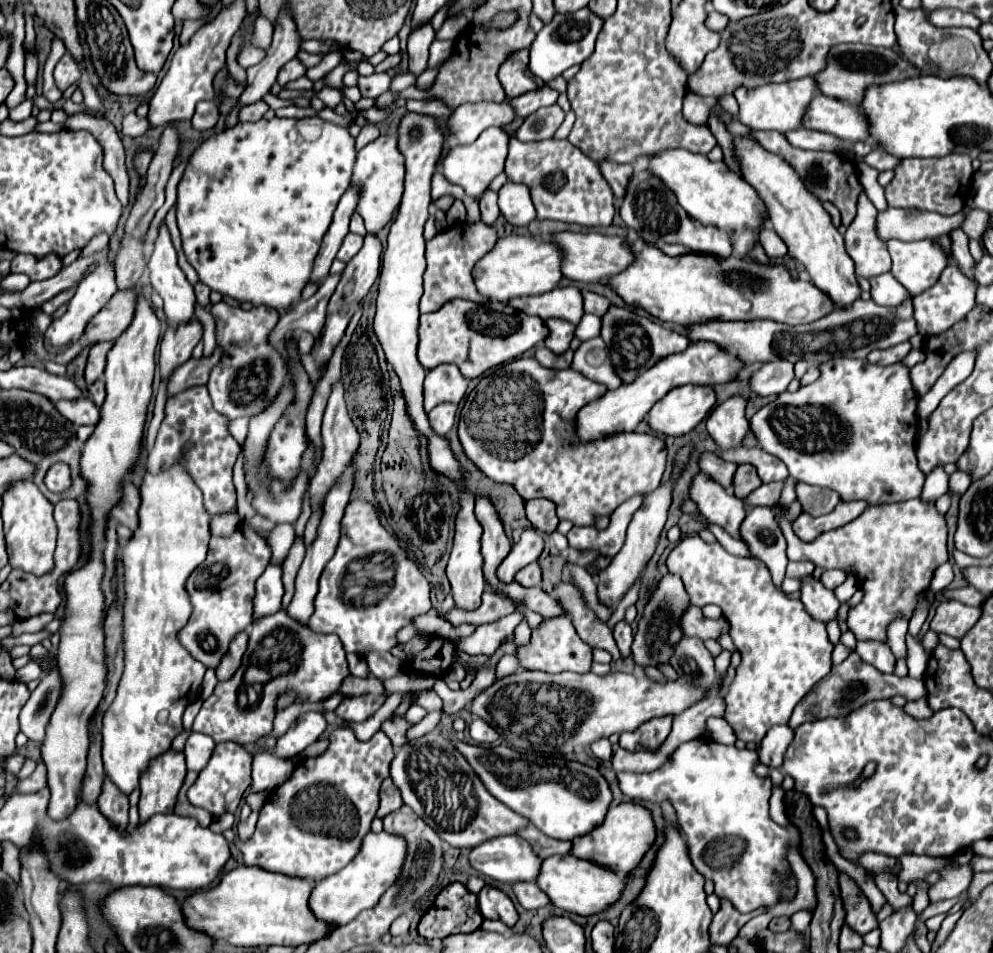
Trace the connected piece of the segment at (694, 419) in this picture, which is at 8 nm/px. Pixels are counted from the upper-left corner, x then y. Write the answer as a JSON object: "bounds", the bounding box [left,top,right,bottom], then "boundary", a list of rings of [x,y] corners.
{"bounds":[648,385,716,437],"boundary":[[[682,385],[660,399],[648,413],[652,431],[680,437],[690,433],[716,405],[716,393],[704,385]]]}

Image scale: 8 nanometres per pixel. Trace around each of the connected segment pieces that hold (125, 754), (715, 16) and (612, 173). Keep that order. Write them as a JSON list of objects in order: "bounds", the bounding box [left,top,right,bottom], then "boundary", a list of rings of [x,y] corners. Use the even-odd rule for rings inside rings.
[{"bounds":[102,465,210,795],"boundary":[[[174,465],[168,471],[158,475],[146,473],[144,483],[140,487],[142,505],[140,505],[140,525],[134,531],[132,541],[122,549],[122,563],[124,563],[124,577],[126,577],[126,599],[124,599],[124,675],[118,685],[118,693],[114,703],[104,713],[104,747],[102,747],[102,761],[106,775],[110,781],[124,793],[130,795],[152,759],[160,757],[170,749],[170,743],[176,735],[182,733],[182,713],[188,703],[192,703],[200,691],[202,677],[206,667],[192,659],[190,653],[178,643],[176,633],[182,625],[188,623],[192,605],[186,595],[184,583],[188,575],[206,559],[208,541],[210,541],[210,515],[202,505],[202,493],[192,481],[192,477],[180,467]],[[168,711],[168,717],[158,721],[158,713]]]},{"bounds":[706,11,728,31],"boundary":[[[710,11],[707,15],[706,26],[713,31],[723,31],[728,23],[728,17],[726,17],[726,15],[720,15],[720,13],[716,13],[716,11]]]},{"bounds":[598,161,632,197],"boundary":[[[598,161],[598,167],[600,167],[604,179],[610,183],[612,191],[622,197],[624,191],[626,191],[628,179],[632,175],[632,167],[628,163],[624,163],[624,165],[612,165],[612,161]]]}]

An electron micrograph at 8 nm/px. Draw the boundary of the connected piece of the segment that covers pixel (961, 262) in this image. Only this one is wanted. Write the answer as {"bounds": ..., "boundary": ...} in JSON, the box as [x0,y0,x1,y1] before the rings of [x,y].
{"bounds":[948,229,974,277],"boundary":[[[954,229],[952,233],[948,233],[950,241],[952,241],[952,257],[958,263],[958,267],[968,275],[974,277],[972,269],[974,269],[974,261],[972,255],[968,251],[968,235],[962,229]]]}

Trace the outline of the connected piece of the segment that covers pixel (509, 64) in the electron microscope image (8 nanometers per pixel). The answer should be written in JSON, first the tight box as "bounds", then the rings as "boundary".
{"bounds":[498,49,544,97],"boundary":[[[518,49],[516,53],[510,53],[504,65],[500,65],[498,79],[506,91],[506,97],[518,97],[544,85],[528,71],[528,49]]]}

